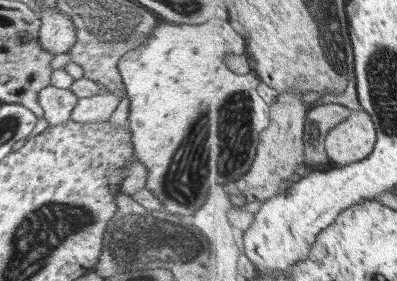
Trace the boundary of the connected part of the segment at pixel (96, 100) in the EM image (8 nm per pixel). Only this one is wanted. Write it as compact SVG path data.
M102 91L98 95L80 99L72 109L71 120L85 124L104 122L112 119L120 104L118 96Z

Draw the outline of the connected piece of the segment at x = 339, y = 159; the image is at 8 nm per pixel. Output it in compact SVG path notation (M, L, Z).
M362 108L351 113L327 138L328 157L340 166L369 159L379 141L379 129L373 116Z

